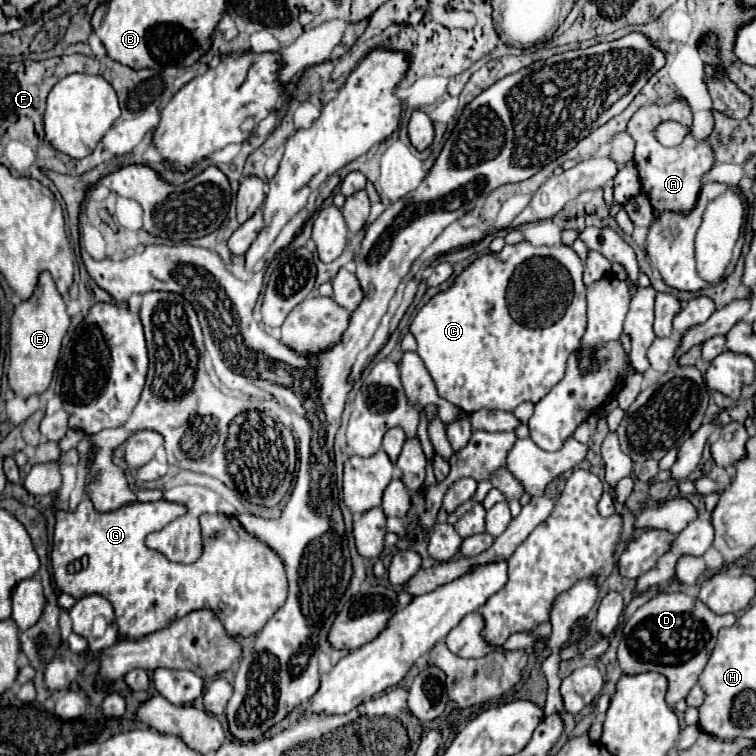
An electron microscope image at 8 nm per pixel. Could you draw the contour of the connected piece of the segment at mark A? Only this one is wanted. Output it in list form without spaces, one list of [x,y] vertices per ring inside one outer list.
[[[677,97],[667,105],[643,105],[627,123],[627,133],[635,139],[635,165],[639,171],[641,189],[649,197],[653,209],[659,213],[667,209],[675,213],[691,213],[697,203],[703,179],[715,163],[715,153],[707,142],[693,139],[691,133],[685,135],[681,145],[673,149],[663,147],[655,139],[655,129],[663,121],[677,121],[683,127],[691,129],[693,119],[691,119],[691,109],[687,101],[683,97]]]

